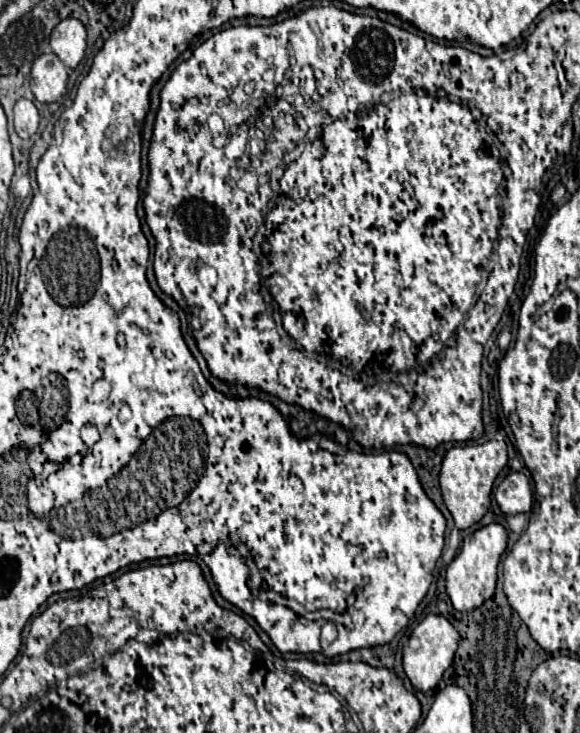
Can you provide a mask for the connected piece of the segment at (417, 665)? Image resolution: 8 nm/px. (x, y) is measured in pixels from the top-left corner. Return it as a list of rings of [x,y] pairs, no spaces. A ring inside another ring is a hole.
[[[429,614],[425,616],[413,630],[407,644],[403,648],[403,668],[409,676],[411,684],[417,690],[431,690],[439,684],[443,672],[451,666],[455,650],[459,644],[459,632],[453,628],[453,624],[441,616],[441,614]]]

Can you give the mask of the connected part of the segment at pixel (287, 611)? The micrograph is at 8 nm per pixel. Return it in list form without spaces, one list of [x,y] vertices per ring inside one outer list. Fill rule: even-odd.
[[[265,604],[265,612],[257,616],[261,616],[257,624],[271,636],[279,652],[321,652],[319,622],[311,622],[303,616],[297,616],[291,608],[279,604]]]

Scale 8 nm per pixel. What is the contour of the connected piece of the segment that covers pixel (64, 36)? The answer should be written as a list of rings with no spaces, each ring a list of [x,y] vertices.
[[[77,18],[61,20],[51,32],[51,48],[67,68],[75,68],[87,48],[87,30]]]

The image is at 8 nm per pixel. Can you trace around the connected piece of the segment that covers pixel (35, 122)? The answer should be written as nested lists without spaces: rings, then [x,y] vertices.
[[[21,98],[17,104],[15,104],[15,118],[13,118],[13,124],[15,124],[15,130],[25,130],[27,134],[35,134],[37,132],[37,126],[39,126],[39,112],[35,108],[35,104],[27,98]]]

